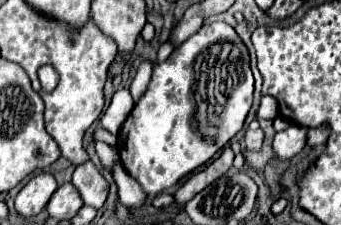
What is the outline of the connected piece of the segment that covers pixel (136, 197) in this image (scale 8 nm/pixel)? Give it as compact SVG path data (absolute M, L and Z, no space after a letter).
M120 160L113 166L113 179L119 187L119 199L123 205L131 207L131 209L141 209L147 203L147 193L139 187L139 183L135 183L135 179L131 179L125 171Z

